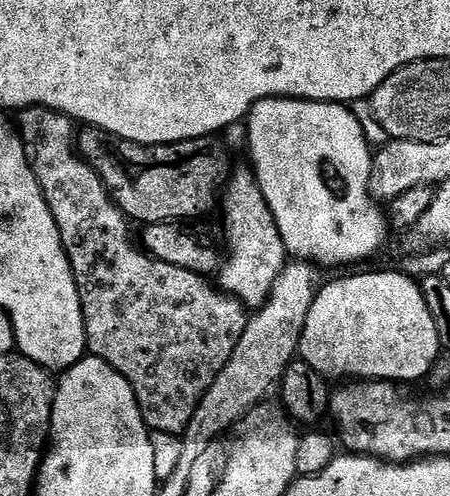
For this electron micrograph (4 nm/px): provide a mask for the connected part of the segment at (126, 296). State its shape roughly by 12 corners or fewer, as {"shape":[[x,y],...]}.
{"shape":[[46,106],[22,142],[88,353],[184,435],[250,311],[129,231]]}

